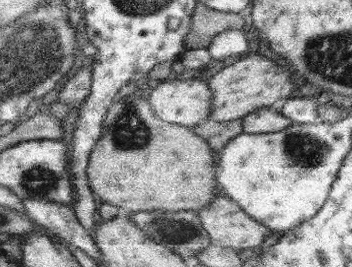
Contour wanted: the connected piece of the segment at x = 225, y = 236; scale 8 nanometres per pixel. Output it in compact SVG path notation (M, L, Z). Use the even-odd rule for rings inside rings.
M226 194L216 196L216 200L199 216L213 244L240 251L257 248L263 244L272 230L254 219L238 202Z

